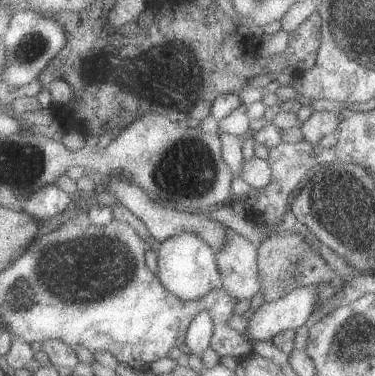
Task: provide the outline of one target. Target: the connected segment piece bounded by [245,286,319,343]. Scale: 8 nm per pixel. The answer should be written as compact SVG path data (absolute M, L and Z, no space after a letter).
M313 286L297 287L278 301L263 302L247 322L246 334L255 343L272 341L287 329L301 328L318 308L318 292Z

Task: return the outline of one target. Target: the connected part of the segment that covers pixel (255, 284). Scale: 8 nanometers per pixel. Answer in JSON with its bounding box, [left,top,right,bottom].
[216,228,262,300]

